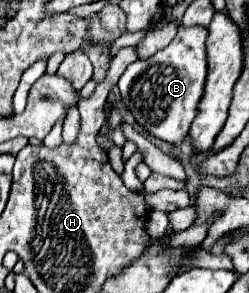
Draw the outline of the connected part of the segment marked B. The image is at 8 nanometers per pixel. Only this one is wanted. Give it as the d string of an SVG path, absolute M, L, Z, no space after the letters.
M178 26L176 38L166 48L148 60L136 60L130 64L118 82L122 102L134 114L136 122L152 136L170 144L180 144L188 136L190 124L198 112L198 102L202 98L208 72L204 46L206 36L206 28Z

